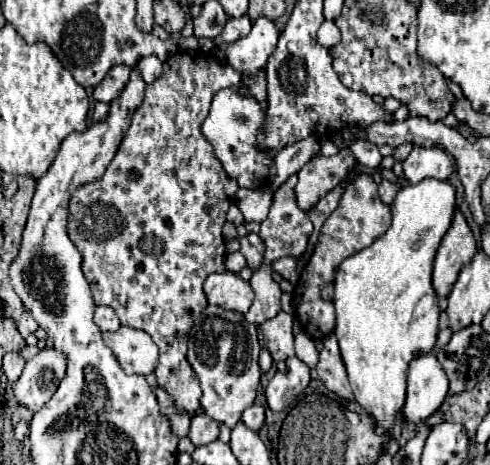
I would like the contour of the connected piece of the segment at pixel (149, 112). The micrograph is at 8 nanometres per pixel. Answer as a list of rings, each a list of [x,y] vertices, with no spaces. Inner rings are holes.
[[[197,51],[171,55],[163,63],[163,75],[147,85],[143,105],[133,113],[127,137],[119,145],[105,175],[95,183],[79,187],[69,203],[69,237],[83,255],[83,275],[91,285],[95,303],[113,307],[123,325],[143,329],[153,337],[159,347],[159,365],[155,369],[159,387],[163,387],[173,397],[175,407],[187,411],[189,417],[201,409],[201,387],[185,357],[187,335],[193,321],[207,307],[203,281],[213,271],[225,269],[225,239],[221,227],[239,189],[237,181],[231,179],[215,159],[199,125],[209,115],[213,93],[229,85],[241,85],[241,73],[229,67],[229,63],[219,61],[213,53]]]

